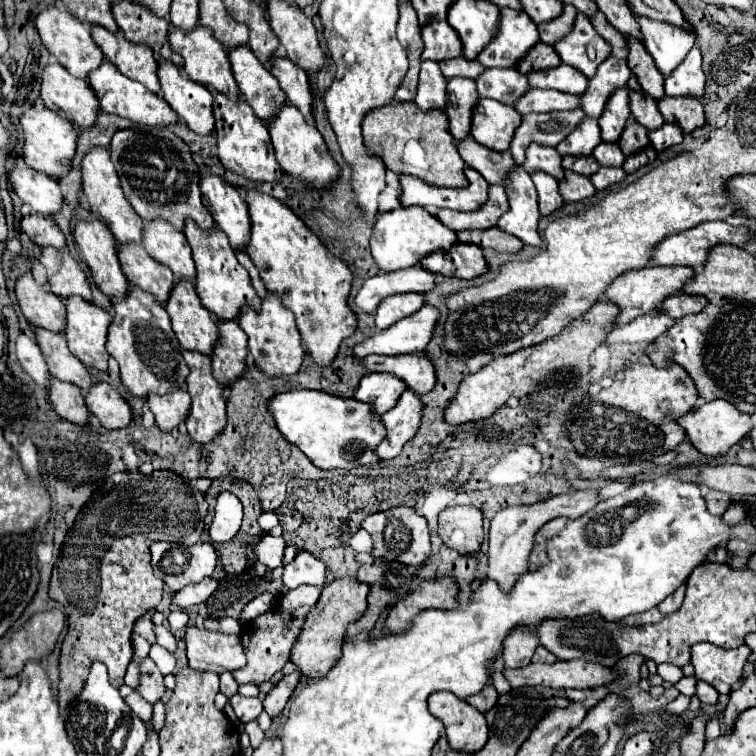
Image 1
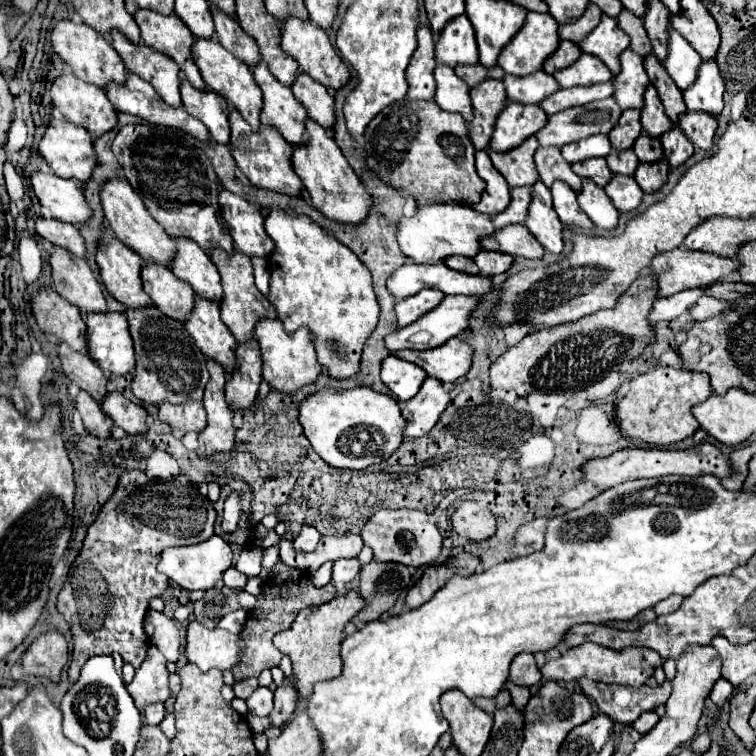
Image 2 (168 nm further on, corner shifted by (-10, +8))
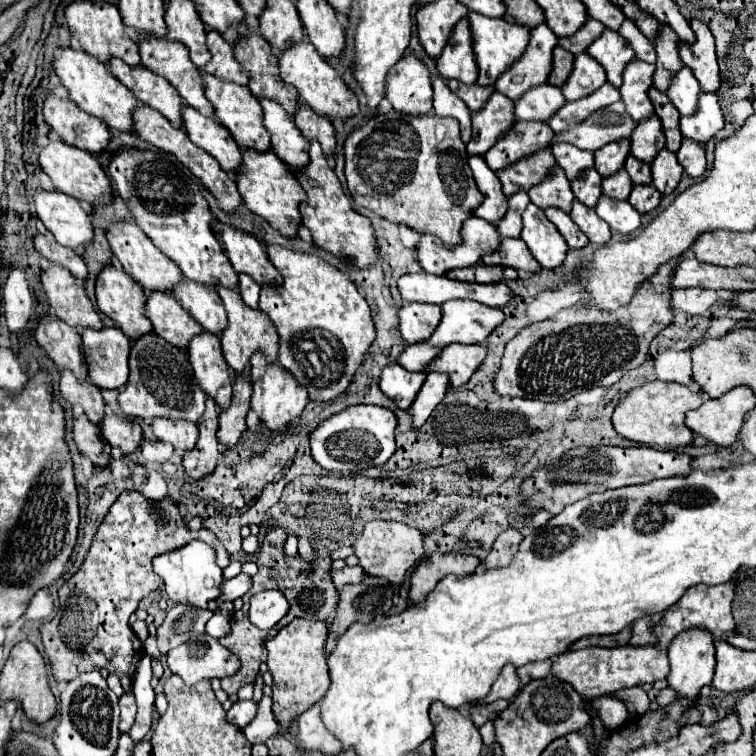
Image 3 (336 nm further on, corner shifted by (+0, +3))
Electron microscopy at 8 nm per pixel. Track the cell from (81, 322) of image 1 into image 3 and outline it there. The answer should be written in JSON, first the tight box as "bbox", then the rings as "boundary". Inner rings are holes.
{"bbox":[82,328,130,388],"boundary":[[[120,328],[82,330],[88,378],[98,388],[122,388],[128,380],[130,340]]]}

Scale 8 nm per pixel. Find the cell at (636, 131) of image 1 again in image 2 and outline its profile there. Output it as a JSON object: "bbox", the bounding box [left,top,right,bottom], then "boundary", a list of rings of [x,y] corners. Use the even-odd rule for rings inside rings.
{"bbox":[632,133,662,163],"boundary":[[[642,133],[636,143],[632,145],[636,157],[640,159],[640,163],[652,163],[652,159],[660,159],[662,153],[662,143],[658,137],[650,137],[648,133]]]}

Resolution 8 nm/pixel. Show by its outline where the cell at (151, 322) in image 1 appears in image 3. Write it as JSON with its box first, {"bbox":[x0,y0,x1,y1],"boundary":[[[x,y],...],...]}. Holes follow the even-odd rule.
{"bbox":[118,332,206,422],"boundary":[[[154,332],[134,342],[130,352],[130,378],[118,396],[120,408],[126,416],[142,420],[182,418],[198,422],[204,412],[204,400],[206,394],[202,388],[198,388],[192,366],[188,362],[188,354],[184,350],[166,344],[166,340],[158,338]]]}

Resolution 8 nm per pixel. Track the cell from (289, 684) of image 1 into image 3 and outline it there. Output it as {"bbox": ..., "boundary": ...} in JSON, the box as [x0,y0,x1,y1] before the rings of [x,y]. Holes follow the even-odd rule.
{"bbox":[242,696,278,744],"boundary":[[[264,696],[260,702],[258,702],[258,712],[254,716],[254,720],[242,730],[246,734],[246,738],[256,744],[256,742],[266,742],[270,736],[278,734],[278,722],[272,714],[272,698],[270,696]]]}

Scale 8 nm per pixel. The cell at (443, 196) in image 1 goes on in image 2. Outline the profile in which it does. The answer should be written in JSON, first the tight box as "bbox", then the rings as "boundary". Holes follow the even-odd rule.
{"bbox":[470,151,510,215],"boundary":[[[480,151],[480,155],[476,157],[476,163],[478,163],[480,177],[488,183],[488,189],[482,193],[480,203],[472,203],[470,207],[474,211],[486,213],[486,215],[496,215],[496,213],[504,211],[504,207],[508,205],[510,187],[508,187],[506,179],[500,175],[500,171],[494,169],[486,151]]]}

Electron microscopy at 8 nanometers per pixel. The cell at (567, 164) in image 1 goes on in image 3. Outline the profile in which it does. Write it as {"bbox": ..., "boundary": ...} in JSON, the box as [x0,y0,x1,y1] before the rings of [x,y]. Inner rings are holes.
{"bbox":[572,168,602,208],"boundary":[[[594,168],[582,172],[582,176],[572,180],[572,192],[576,200],[586,204],[588,208],[594,208],[598,198],[602,196],[602,176]]]}

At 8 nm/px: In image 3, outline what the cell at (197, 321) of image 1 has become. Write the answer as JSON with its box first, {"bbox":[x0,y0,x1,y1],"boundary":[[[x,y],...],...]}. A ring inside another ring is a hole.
{"bbox":[188,332,232,412],"boundary":[[[208,332],[194,336],[188,346],[188,356],[198,386],[206,392],[206,396],[210,396],[218,404],[220,412],[224,412],[230,406],[232,384],[230,368],[224,360],[220,338],[210,336]]]}

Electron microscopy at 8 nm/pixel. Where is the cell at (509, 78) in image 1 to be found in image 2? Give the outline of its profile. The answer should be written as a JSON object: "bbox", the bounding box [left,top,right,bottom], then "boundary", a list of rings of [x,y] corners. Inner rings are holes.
{"bbox":[502,71,558,105],"boundary":[[[534,71],[524,77],[504,75],[502,83],[506,87],[506,95],[510,101],[534,103],[534,105],[538,105],[540,99],[546,99],[548,95],[552,95],[552,91],[558,89],[556,79],[552,79],[552,75],[544,71]]]}

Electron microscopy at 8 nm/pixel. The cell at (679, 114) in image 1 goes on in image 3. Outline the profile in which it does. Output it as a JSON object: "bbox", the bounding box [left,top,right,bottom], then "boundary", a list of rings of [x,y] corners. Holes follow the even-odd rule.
{"bbox":[678,140,706,178],"boundary":[[[692,140],[682,142],[680,150],[678,150],[678,162],[682,164],[682,168],[686,170],[686,174],[690,178],[698,178],[706,172],[706,154],[704,154],[704,146],[694,144]]]}

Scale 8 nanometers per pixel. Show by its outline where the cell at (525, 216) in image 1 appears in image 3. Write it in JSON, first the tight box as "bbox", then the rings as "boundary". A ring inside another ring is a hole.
{"bbox":[520,204,568,270],"boundary":[[[528,204],[522,218],[524,218],[524,230],[520,238],[526,242],[528,250],[540,262],[540,266],[548,270],[562,266],[568,248],[562,236],[558,236],[554,224],[544,216],[544,210],[540,210],[534,204]]]}

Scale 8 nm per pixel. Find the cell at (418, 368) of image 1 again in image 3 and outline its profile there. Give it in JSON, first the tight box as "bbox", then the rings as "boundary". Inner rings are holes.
{"bbox":[426,344,486,388],"boundary":[[[450,344],[442,354],[430,364],[426,372],[446,372],[450,376],[450,384],[454,388],[464,386],[470,376],[480,368],[480,364],[486,358],[486,346],[484,344],[472,344],[472,346],[462,346],[462,344]]]}

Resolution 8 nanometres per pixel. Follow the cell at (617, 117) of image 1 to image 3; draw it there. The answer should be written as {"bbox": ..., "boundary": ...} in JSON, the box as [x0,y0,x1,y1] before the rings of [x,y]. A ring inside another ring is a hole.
{"bbox":[594,140,630,178],"boundary":[[[618,140],[614,144],[608,144],[608,146],[600,148],[598,152],[594,152],[594,156],[596,156],[594,168],[598,170],[598,174],[602,178],[608,178],[622,168],[628,152],[630,152],[630,140]]]}

